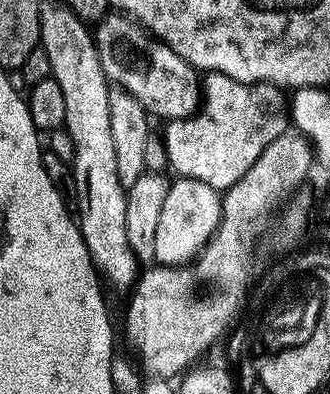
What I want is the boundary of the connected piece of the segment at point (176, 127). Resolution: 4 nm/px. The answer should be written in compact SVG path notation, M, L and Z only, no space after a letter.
M218 71L203 79L203 102L196 115L186 119L170 119L164 124L163 138L172 170L182 179L194 179L211 185L216 191L228 191L235 181L259 161L259 153L291 127L291 103L286 92L273 83L244 83Z

